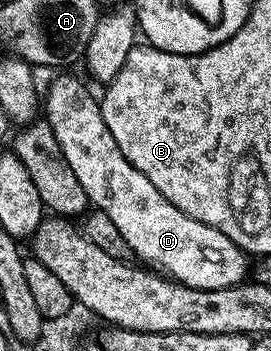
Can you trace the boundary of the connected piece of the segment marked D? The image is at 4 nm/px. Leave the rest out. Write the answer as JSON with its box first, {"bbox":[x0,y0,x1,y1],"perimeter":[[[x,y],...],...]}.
{"bbox":[45,76,248,289],"perimeter":[[[56,76],[45,92],[45,120],[52,125],[53,133],[61,151],[64,152],[65,162],[72,168],[72,173],[76,176],[88,202],[105,215],[109,215],[109,219],[113,219],[117,231],[123,236],[125,243],[129,243],[132,252],[137,257],[139,255],[140,262],[148,261],[143,263],[166,275],[170,280],[179,281],[194,289],[224,289],[230,285],[244,284],[248,254],[239,249],[237,243],[233,243],[233,239],[221,235],[221,231],[173,207],[173,203],[169,203],[169,199],[165,199],[165,195],[161,195],[161,191],[157,191],[157,187],[153,187],[153,183],[149,183],[149,179],[145,179],[141,171],[131,166],[129,159],[121,155],[121,147],[117,147],[117,139],[113,139],[109,127],[105,127],[99,103],[100,98],[96,94],[94,97],[87,90],[86,83],[78,81],[75,77]]]}

